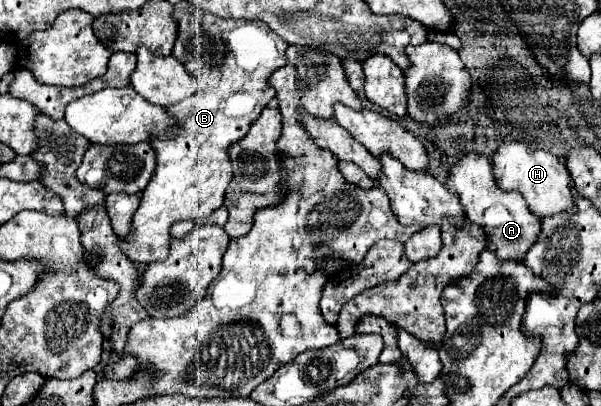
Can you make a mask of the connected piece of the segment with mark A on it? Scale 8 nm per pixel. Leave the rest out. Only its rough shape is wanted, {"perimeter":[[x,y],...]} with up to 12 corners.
{"perimeter":[[467,152],[449,172],[467,220],[501,260],[523,262],[541,232],[519,192]]}

